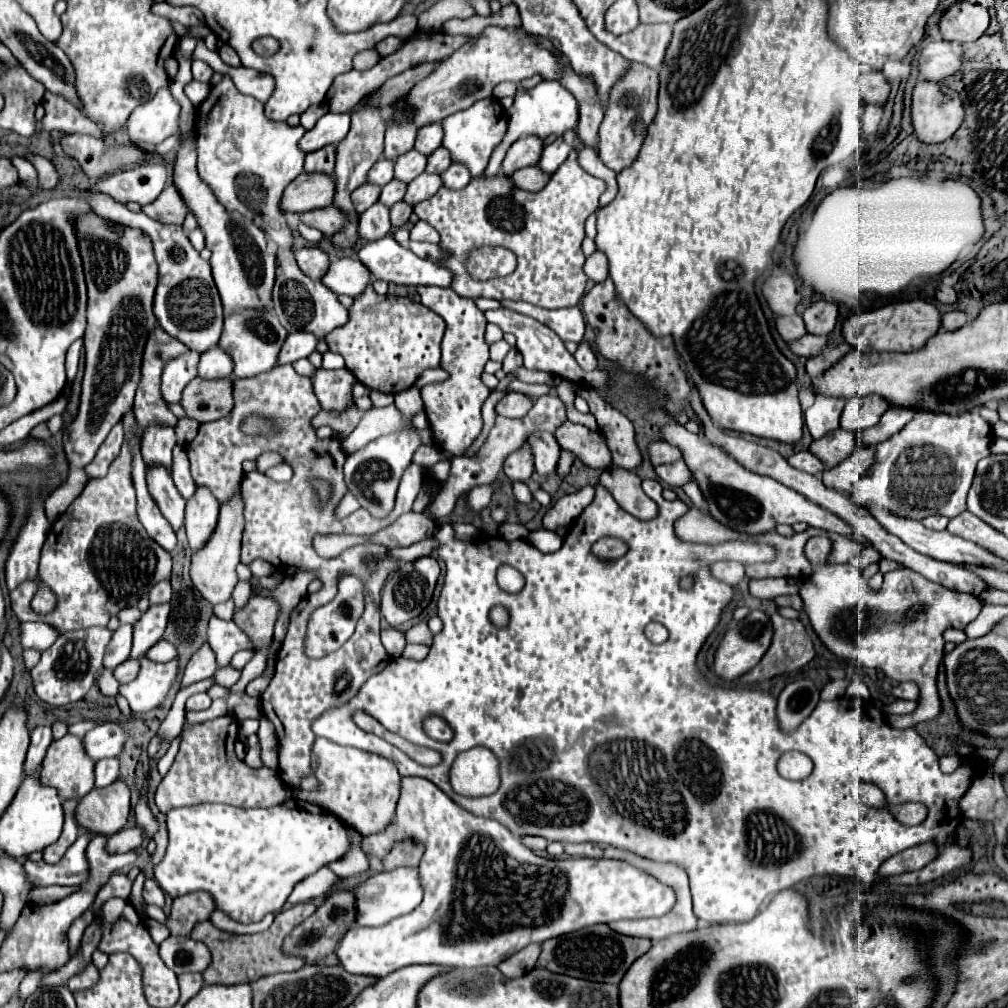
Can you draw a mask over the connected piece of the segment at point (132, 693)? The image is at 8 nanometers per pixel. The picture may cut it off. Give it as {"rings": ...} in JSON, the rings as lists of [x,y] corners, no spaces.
{"rings":[[[142,657],[138,677],[128,685],[122,685],[120,695],[126,697],[134,713],[148,713],[152,709],[158,709],[164,703],[172,683],[176,681],[178,671],[178,659],[172,659],[168,663],[156,663]]]}

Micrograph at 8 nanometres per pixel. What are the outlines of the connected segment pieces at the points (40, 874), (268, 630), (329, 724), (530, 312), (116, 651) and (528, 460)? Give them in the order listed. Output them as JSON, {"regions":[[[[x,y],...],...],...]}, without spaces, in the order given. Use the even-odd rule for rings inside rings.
{"regions":[[[[80,831],[76,843],[66,851],[66,855],[56,865],[48,865],[44,861],[24,861],[24,869],[28,879],[38,887],[48,885],[82,885],[88,881],[88,859],[86,847],[90,843],[90,831]]],[[[253,595],[242,611],[234,613],[238,627],[244,629],[244,633],[248,633],[248,637],[252,639],[254,651],[272,641],[278,613],[280,607],[274,600]]],[[[644,481],[642,483],[644,493],[654,499],[658,503],[658,517],[652,521],[640,521],[636,517],[632,517],[630,513],[626,513],[616,501],[614,497],[600,485],[596,485],[596,497],[594,501],[584,509],[584,513],[572,521],[570,531],[564,535],[564,545],[556,551],[556,553],[540,553],[534,545],[528,545],[528,541],[524,539],[516,539],[516,541],[506,541],[504,537],[484,537],[484,539],[472,539],[472,541],[462,541],[454,535],[452,525],[442,525],[438,527],[438,555],[440,559],[446,563],[446,577],[444,577],[444,587],[438,599],[438,617],[444,623],[444,629],[434,637],[430,655],[424,661],[412,661],[406,657],[398,657],[392,659],[380,673],[376,673],[374,677],[368,679],[368,683],[364,683],[364,687],[358,691],[358,695],[344,707],[340,709],[332,709],[326,711],[320,719],[314,721],[312,729],[318,737],[326,737],[338,745],[350,745],[362,751],[372,751],[378,753],[390,761],[396,763],[398,771],[402,777],[424,777],[428,781],[432,781],[434,785],[438,785],[452,801],[456,801],[460,807],[464,807],[466,811],[474,813],[474,815],[482,815],[482,817],[492,817],[496,821],[500,821],[502,825],[508,825],[508,829],[512,829],[514,835],[522,837],[522,835],[540,835],[548,841],[562,841],[562,843],[598,843],[600,847],[620,847],[626,851],[632,851],[644,859],[652,859],[658,863],[674,863],[680,865],[690,879],[690,891],[692,891],[692,901],[694,901],[694,913],[698,919],[708,921],[708,923],[724,923],[724,921],[748,921],[752,919],[760,905],[764,901],[768,901],[772,895],[780,893],[782,889],[790,889],[796,883],[814,877],[814,875],[840,875],[840,877],[856,877],[862,883],[894,883],[894,885],[922,885],[928,883],[932,879],[938,879],[950,871],[968,867],[972,861],[972,849],[968,847],[960,847],[956,843],[956,829],[962,823],[962,811],[960,811],[960,799],[964,797],[964,793],[970,789],[972,781],[974,781],[974,769],[978,769],[976,763],[964,763],[954,775],[946,775],[940,771],[938,767],[938,755],[924,743],[924,739],[914,731],[914,729],[892,729],[890,725],[884,725],[884,717],[878,715],[876,719],[864,717],[860,715],[856,709],[842,709],[838,701],[820,701],[818,709],[812,711],[812,715],[808,719],[804,719],[800,723],[800,727],[796,727],[792,733],[784,733],[776,721],[776,699],[768,693],[762,693],[758,689],[726,689],[726,687],[718,687],[708,683],[698,667],[696,667],[696,657],[704,645],[704,641],[708,639],[708,635],[716,629],[716,625],[720,623],[720,615],[722,609],[732,601],[734,597],[734,589],[730,585],[724,585],[720,579],[712,577],[710,573],[710,565],[716,561],[738,561],[742,565],[756,565],[756,563],[770,563],[778,557],[778,549],[770,543],[760,543],[754,539],[734,539],[728,541],[728,545],[694,545],[694,543],[682,543],[680,539],[676,539],[674,535],[674,521],[678,517],[682,517],[686,513],[686,503],[682,503],[680,499],[676,501],[666,501],[662,497],[662,487],[658,481]],[[612,535],[612,537],[620,537],[628,543],[628,553],[620,559],[610,559],[604,561],[600,557],[596,557],[592,553],[592,543],[596,543],[598,539]],[[500,565],[510,565],[514,569],[518,569],[524,579],[526,585],[520,593],[510,595],[506,591],[502,591],[496,583],[496,571]],[[682,577],[694,577],[694,585],[690,589],[682,589],[680,587],[680,579]],[[494,607],[506,607],[510,621],[506,627],[496,627],[488,613]],[[652,621],[662,623],[670,637],[668,641],[664,641],[662,645],[654,645],[648,641],[648,637],[644,635],[644,627]],[[356,711],[364,711],[370,717],[374,717],[376,721],[380,721],[388,731],[398,733],[400,737],[404,737],[406,741],[414,743],[414,745],[422,745],[422,747],[430,747],[436,749],[444,755],[444,761],[436,767],[424,767],[418,765],[412,759],[398,759],[398,747],[382,741],[376,735],[370,735],[362,729],[356,727],[352,715]],[[430,715],[438,715],[442,717],[450,729],[454,729],[454,737],[452,741],[444,743],[444,741],[436,741],[432,737],[426,735],[424,731],[424,719]],[[476,745],[488,747],[490,751],[496,753],[496,757],[500,759],[500,789],[494,795],[488,797],[464,797],[454,793],[452,785],[450,785],[450,767],[456,759],[456,755],[460,755],[462,751],[468,751]],[[790,751],[802,751],[806,753],[812,763],[814,763],[814,771],[810,777],[802,779],[802,781],[788,781],[784,777],[780,777],[780,773],[776,771],[776,763],[778,759]],[[848,777],[858,777],[858,779],[866,779],[874,785],[878,785],[884,795],[886,795],[886,803],[906,803],[906,801],[920,801],[928,807],[928,817],[924,823],[916,825],[916,827],[904,827],[898,821],[892,819],[888,807],[864,807],[858,803],[856,799],[852,799],[852,783],[848,781]],[[922,843],[934,843],[938,847],[938,855],[934,861],[930,861],[930,865],[912,871],[912,873],[902,873],[902,875],[894,875],[894,877],[880,877],[878,869],[880,865],[890,859],[892,855],[914,847],[914,845],[922,845]]],[[[500,301],[504,307],[514,309],[518,313],[524,313],[540,323],[544,323],[546,327],[550,327],[552,331],[556,331],[556,335],[566,343],[566,341],[574,341],[580,343],[584,337],[584,317],[580,313],[578,307],[566,307],[566,309],[544,309],[544,307],[536,307],[532,303],[526,301]]],[[[122,625],[118,631],[112,635],[112,641],[106,649],[104,655],[104,667],[106,669],[116,669],[120,663],[124,663],[130,657],[132,649],[132,625]]],[[[522,445],[522,449],[514,451],[504,461],[504,473],[510,481],[528,481],[534,473],[534,461],[532,461],[532,449],[528,445]]]]}

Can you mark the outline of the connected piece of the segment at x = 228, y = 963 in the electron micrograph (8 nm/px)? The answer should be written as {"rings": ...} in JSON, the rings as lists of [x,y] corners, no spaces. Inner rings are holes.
{"rings":[[[312,901],[294,905],[294,907],[286,907],[284,911],[280,911],[276,915],[270,929],[266,929],[262,933],[254,933],[254,935],[236,935],[236,933],[220,931],[218,927],[212,925],[210,919],[196,923],[190,937],[206,943],[212,951],[212,963],[204,971],[204,981],[206,983],[220,983],[220,985],[236,985],[236,983],[246,983],[246,981],[252,983],[264,975],[272,975],[272,973],[280,973],[280,971],[296,971],[296,969],[304,967],[306,961],[302,957],[292,957],[292,955],[284,953],[282,941],[284,941],[284,935],[288,935],[296,925],[300,925],[316,909],[318,907]]]}

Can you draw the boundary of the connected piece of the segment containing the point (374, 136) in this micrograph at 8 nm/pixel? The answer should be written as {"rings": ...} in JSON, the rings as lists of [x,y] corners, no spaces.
{"rings":[[[360,105],[354,113],[352,113],[352,127],[350,133],[346,135],[344,141],[338,143],[338,155],[336,155],[336,197],[334,203],[340,205],[340,209],[344,213],[348,213],[350,223],[346,225],[346,229],[342,233],[336,233],[332,237],[334,245],[344,249],[344,247],[352,247],[358,239],[358,223],[356,223],[356,211],[352,207],[350,201],[350,193],[360,187],[366,179],[368,179],[368,169],[378,161],[378,157],[384,153],[384,131],[386,131],[386,119],[382,117],[382,111],[378,105]]]}

